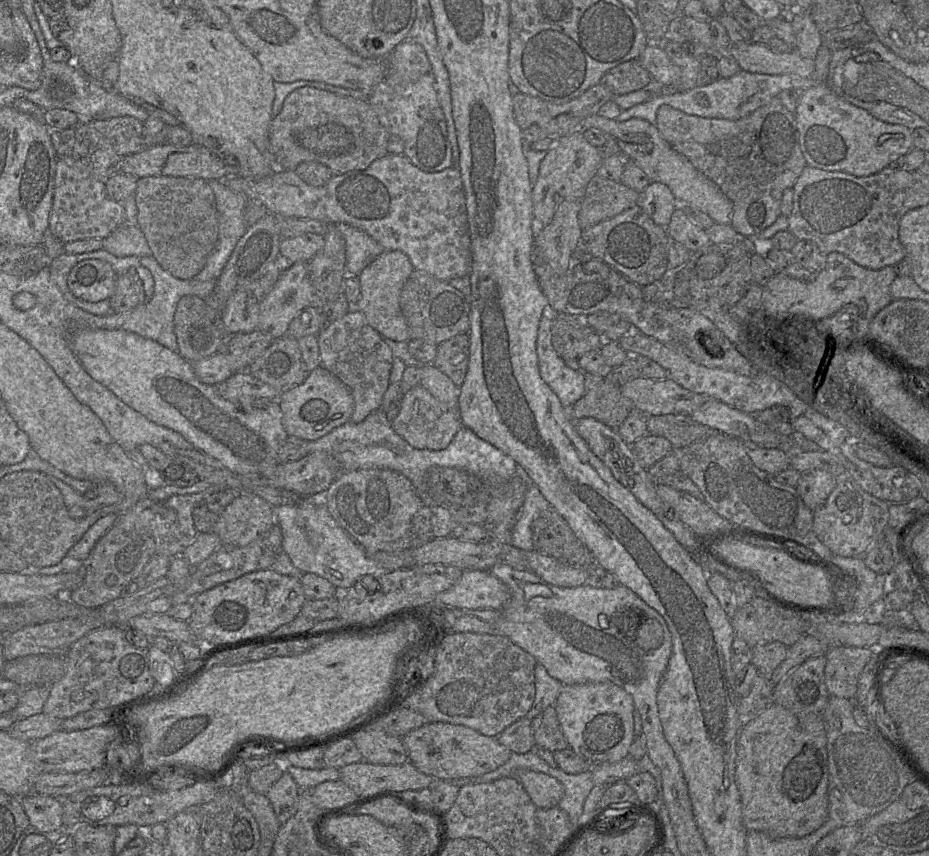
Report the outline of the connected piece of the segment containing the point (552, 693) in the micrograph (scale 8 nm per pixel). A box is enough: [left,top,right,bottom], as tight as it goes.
[525,663,564,720]

